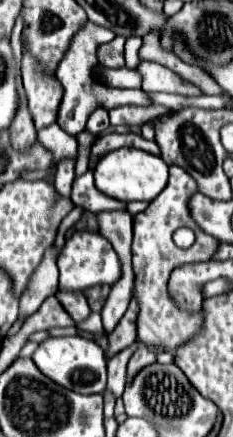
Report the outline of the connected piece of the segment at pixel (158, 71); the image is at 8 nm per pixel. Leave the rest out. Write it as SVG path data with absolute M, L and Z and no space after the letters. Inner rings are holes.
M141 60L137 70L143 78L145 92L171 92L171 94L183 94L183 96L199 96L201 94L201 90L197 86L181 80L175 72L171 72L163 64Z

